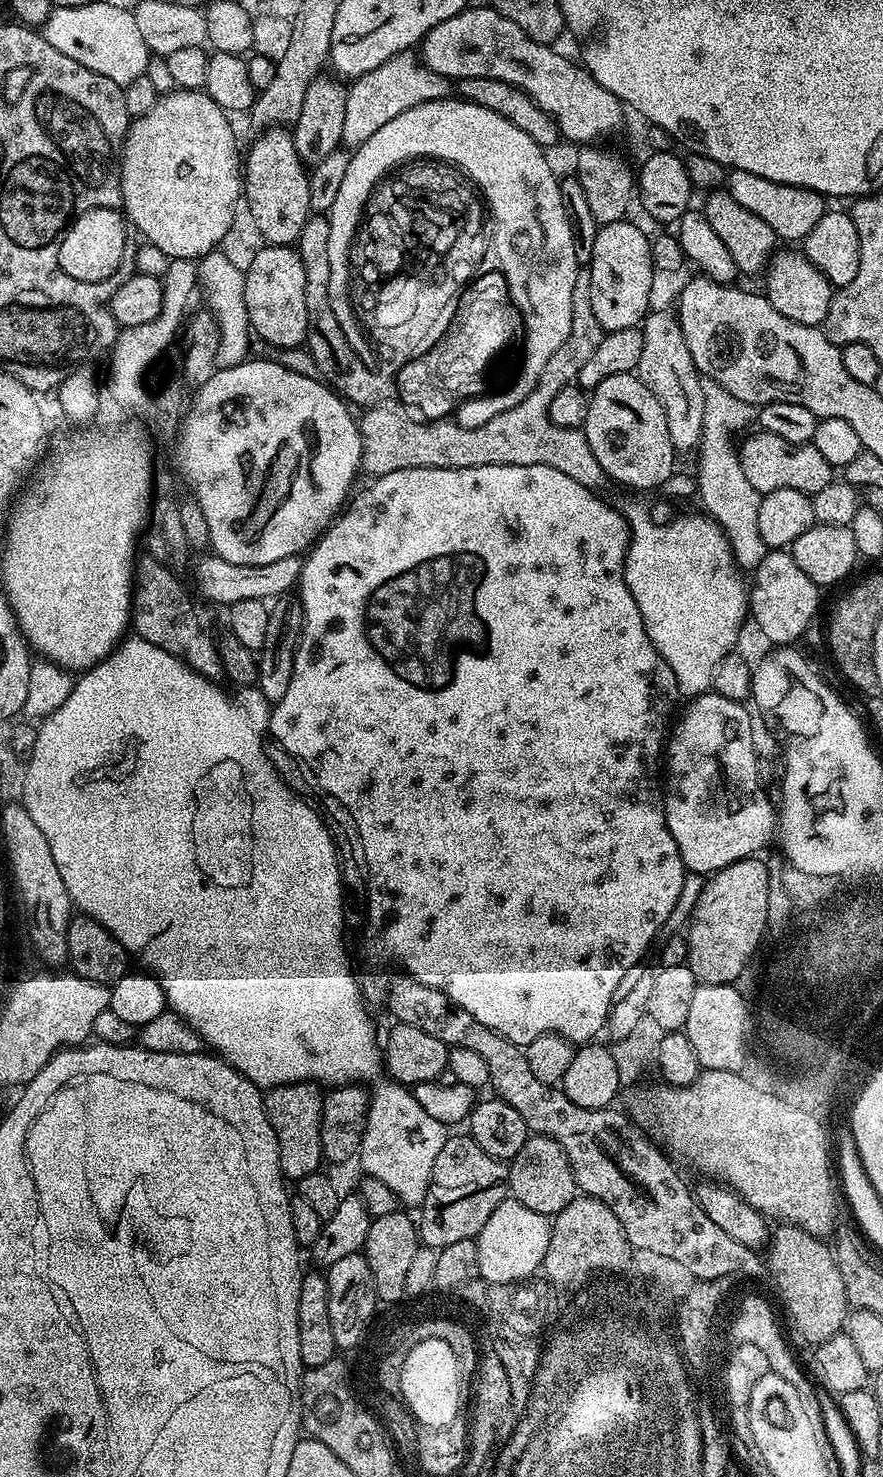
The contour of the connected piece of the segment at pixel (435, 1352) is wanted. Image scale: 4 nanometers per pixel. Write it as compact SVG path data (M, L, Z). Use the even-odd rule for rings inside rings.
M430 1338L426 1342L418 1342L406 1354L406 1362L402 1366L399 1395L404 1396L417 1425L425 1428L441 1428L446 1421L452 1420L452 1413L462 1401L460 1394L460 1370L462 1364L450 1346L438 1338Z

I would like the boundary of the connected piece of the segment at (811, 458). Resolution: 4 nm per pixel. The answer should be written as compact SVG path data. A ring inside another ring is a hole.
M756 430L756 433L739 446L738 455L742 474L746 474L750 486L761 494L773 492L774 490L802 490L814 494L830 486L834 479L834 469L826 458L811 444L795 444L786 442L786 438L778 438L778 434L770 434L763 430Z

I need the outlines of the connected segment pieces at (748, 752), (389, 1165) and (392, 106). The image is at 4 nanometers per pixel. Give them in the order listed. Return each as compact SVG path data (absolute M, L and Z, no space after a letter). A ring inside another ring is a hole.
M713 692L693 697L689 704L677 728L675 725L666 748L668 776L666 772L664 813L685 869L708 876L734 861L759 855L776 834L778 814L762 788L757 770L759 757L754 746L754 730L750 714L744 708L746 706L741 701L723 698Z
M384 1078L370 1092L366 1130L362 1134L358 1161L367 1175L378 1178L378 1182L386 1182L386 1186L394 1190L401 1205L420 1206L428 1193L434 1162L448 1138L446 1125L438 1122L438 1118L430 1118L430 1114L418 1106L415 1091Z
M409 50L398 54L382 62L378 70L370 70L357 80L351 81L347 89L346 126L342 126L343 143L349 149L355 150L362 142L366 142L366 138L370 138L370 134L378 131L378 126L386 126L390 118L398 118L398 114L419 104L431 100L443 100L449 92L449 77L439 76L415 51Z

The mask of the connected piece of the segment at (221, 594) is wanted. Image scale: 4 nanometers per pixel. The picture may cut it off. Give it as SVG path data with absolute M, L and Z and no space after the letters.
M215 554L206 555L208 556L200 559L194 568L194 584L206 599L224 604L223 606L242 602L242 598L272 602L277 597L287 597L300 582L300 556L278 558L278 562L265 564L238 564L228 562Z

